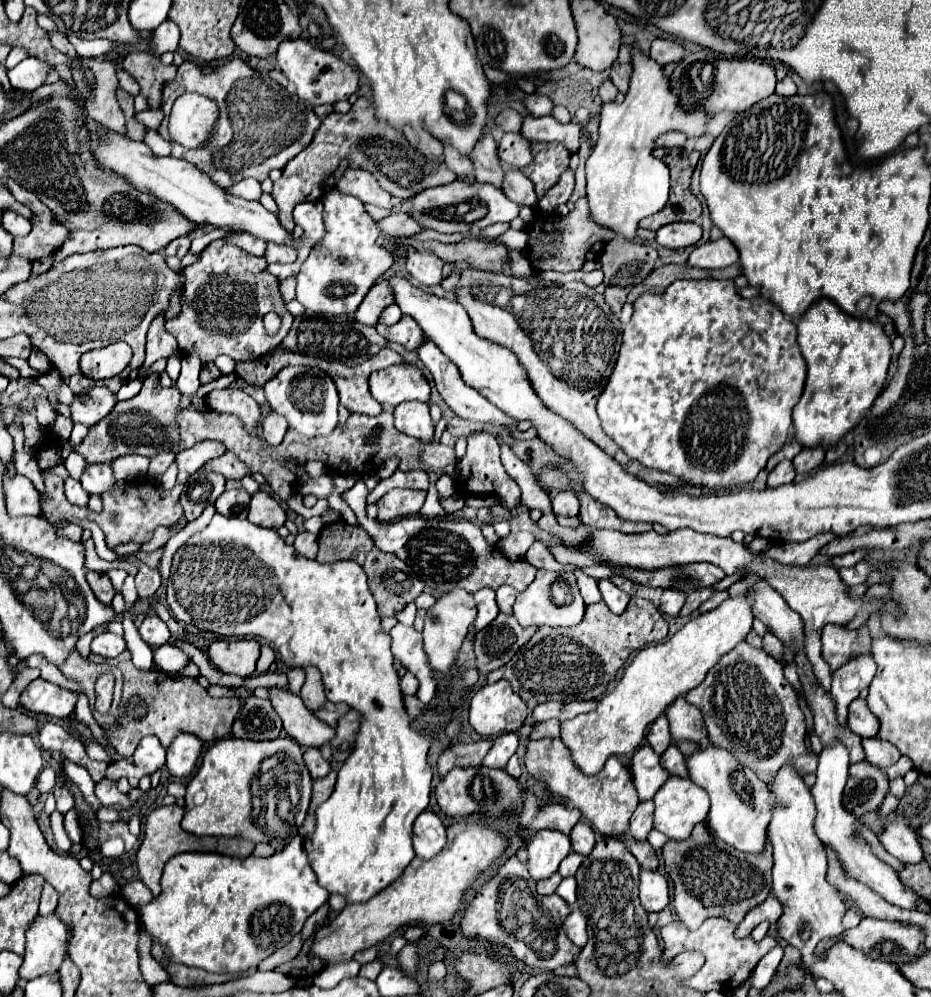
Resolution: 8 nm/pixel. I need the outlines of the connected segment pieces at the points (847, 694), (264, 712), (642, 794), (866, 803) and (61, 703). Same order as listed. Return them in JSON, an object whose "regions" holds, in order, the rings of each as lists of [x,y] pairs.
{"regions":[[[[862,655],[858,659],[852,659],[844,667],[832,673],[832,697],[836,701],[836,711],[840,723],[846,723],[848,705],[858,697],[858,693],[870,685],[872,677],[876,673],[876,663],[872,655]]],[[[254,695],[246,697],[234,725],[232,735],[252,741],[276,739],[282,731],[282,721],[268,699],[258,699]]],[[[644,745],[634,753],[630,771],[640,801],[652,799],[658,787],[662,787],[670,777],[670,773],[660,765],[660,755],[654,753],[650,745]]],[[[866,761],[850,765],[850,777],[842,799],[844,809],[848,813],[860,819],[864,813],[876,811],[886,795],[888,795],[888,777],[884,771],[872,767]]],[[[38,677],[26,687],[20,705],[28,709],[30,713],[44,713],[50,717],[68,717],[74,711],[76,701],[78,701],[78,693]]]]}

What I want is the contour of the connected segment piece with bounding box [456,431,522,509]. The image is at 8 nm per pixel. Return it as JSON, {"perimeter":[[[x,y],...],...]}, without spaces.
{"perimeter":[[[474,431],[466,437],[468,449],[466,455],[458,461],[460,471],[456,477],[456,491],[460,495],[496,495],[502,501],[504,509],[516,509],[520,507],[520,487],[516,481],[504,471],[504,465],[500,461],[500,447],[496,443],[496,437],[488,431]]]}

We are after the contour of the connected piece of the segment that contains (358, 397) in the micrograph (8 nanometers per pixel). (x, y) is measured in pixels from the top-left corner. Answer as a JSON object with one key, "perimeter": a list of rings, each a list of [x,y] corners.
{"perimeter":[[[392,349],[380,351],[376,357],[366,359],[356,367],[346,367],[344,363],[330,363],[328,373],[334,379],[336,389],[340,393],[340,405],[344,405],[350,413],[380,415],[382,405],[376,399],[372,399],[368,391],[368,377],[376,369],[384,369],[398,363],[404,363],[404,359]]]}

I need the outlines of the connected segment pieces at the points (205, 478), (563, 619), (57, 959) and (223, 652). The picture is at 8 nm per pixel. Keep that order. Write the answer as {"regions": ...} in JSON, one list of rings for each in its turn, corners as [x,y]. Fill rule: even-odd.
{"regions":[[[[196,471],[180,495],[180,505],[184,509],[186,521],[196,519],[208,505],[214,505],[216,499],[224,493],[224,477],[212,471]]],[[[540,569],[536,573],[536,579],[532,585],[528,585],[526,591],[518,593],[516,597],[516,603],[514,603],[514,617],[518,619],[518,623],[522,627],[530,627],[530,625],[536,625],[536,627],[542,627],[542,625],[550,625],[550,627],[572,627],[572,625],[578,625],[584,617],[584,601],[580,597],[580,591],[577,585],[576,577],[573,572],[554,573],[554,571],[544,571]],[[562,577],[566,580],[566,587],[570,589],[570,595],[572,595],[572,601],[570,603],[556,603],[554,601],[554,583],[562,581]]],[[[52,913],[48,917],[38,915],[36,921],[32,923],[30,931],[26,931],[26,953],[24,953],[24,963],[20,967],[20,977],[24,981],[36,979],[40,975],[56,973],[68,953],[68,927]]],[[[238,639],[238,641],[214,641],[208,647],[208,657],[212,665],[228,675],[250,677],[256,667],[256,659],[260,655],[260,643],[254,639]]]]}

